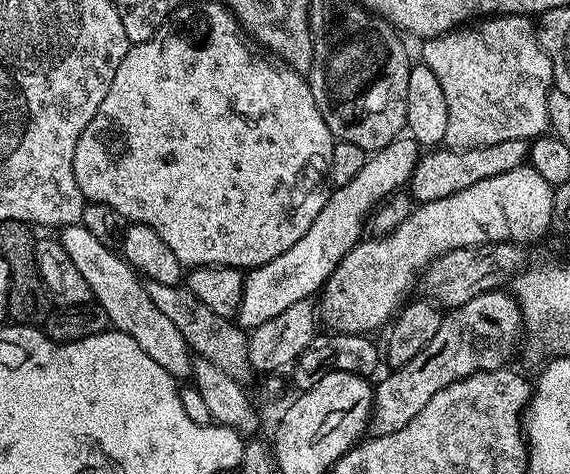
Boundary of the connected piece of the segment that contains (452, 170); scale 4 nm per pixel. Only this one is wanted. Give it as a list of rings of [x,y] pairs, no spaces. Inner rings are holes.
[[[520,139],[499,141],[499,145],[482,147],[426,150],[417,160],[413,176],[409,178],[407,184],[408,190],[418,204],[451,197],[451,193],[471,189],[471,185],[475,185],[478,181],[487,181],[487,177],[499,177],[499,173],[511,173],[511,169],[522,166],[529,158],[530,146],[530,140]]]

